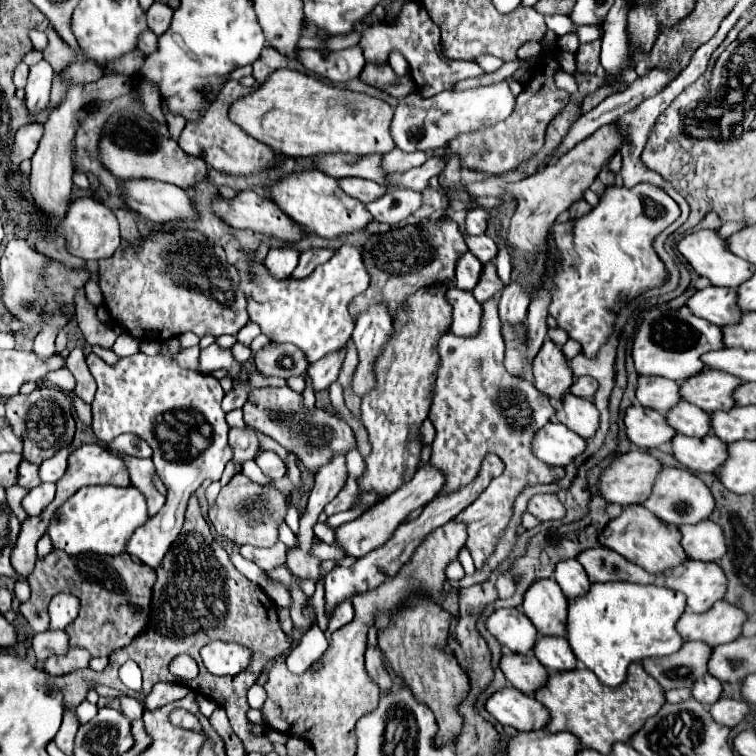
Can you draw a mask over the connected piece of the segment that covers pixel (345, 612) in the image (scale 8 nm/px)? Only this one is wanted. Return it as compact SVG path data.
M341 603L339 605L339 611L335 611L335 615L331 615L329 619L329 631L337 631L339 627L347 625L355 615L355 609L351 603Z

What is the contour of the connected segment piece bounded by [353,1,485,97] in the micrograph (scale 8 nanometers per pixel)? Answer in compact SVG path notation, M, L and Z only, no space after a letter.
M417 1L405 3L405 7L399 13L395 23L365 25L363 21L359 21L359 23L355 23L353 31L361 33L359 47L363 49L367 63L379 63L379 65L387 63L389 53L399 51L407 59L411 77L419 89L419 95L423 95L423 97L431 97L431 95L437 95L445 89L453 89L459 81L471 79L471 77L481 77L485 73L475 61L451 61L441 53L439 27L431 21L425 7Z

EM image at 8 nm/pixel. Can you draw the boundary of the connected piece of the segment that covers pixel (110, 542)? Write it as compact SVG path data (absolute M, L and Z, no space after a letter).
M133 485L81 487L55 511L47 533L53 541L53 547L59 547L69 555L77 555L85 551L93 551L99 555L121 555L125 553L125 545L133 535L133 531L145 525L147 519L149 515L147 515L145 497Z

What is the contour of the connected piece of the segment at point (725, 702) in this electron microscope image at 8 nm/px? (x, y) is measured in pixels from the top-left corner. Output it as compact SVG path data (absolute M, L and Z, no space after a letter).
M723 697L717 703L713 703L709 707L709 711L717 723L725 723L727 727L735 727L751 713L751 707L745 701Z

